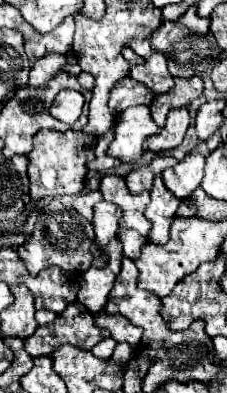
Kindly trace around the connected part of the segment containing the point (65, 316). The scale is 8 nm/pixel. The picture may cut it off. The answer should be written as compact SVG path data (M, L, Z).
M72 303L62 315L58 315L54 323L40 325L36 333L24 341L24 349L32 357L50 355L66 343L90 351L106 337L110 337L110 333L96 327L94 317L88 313L88 309L80 303Z

